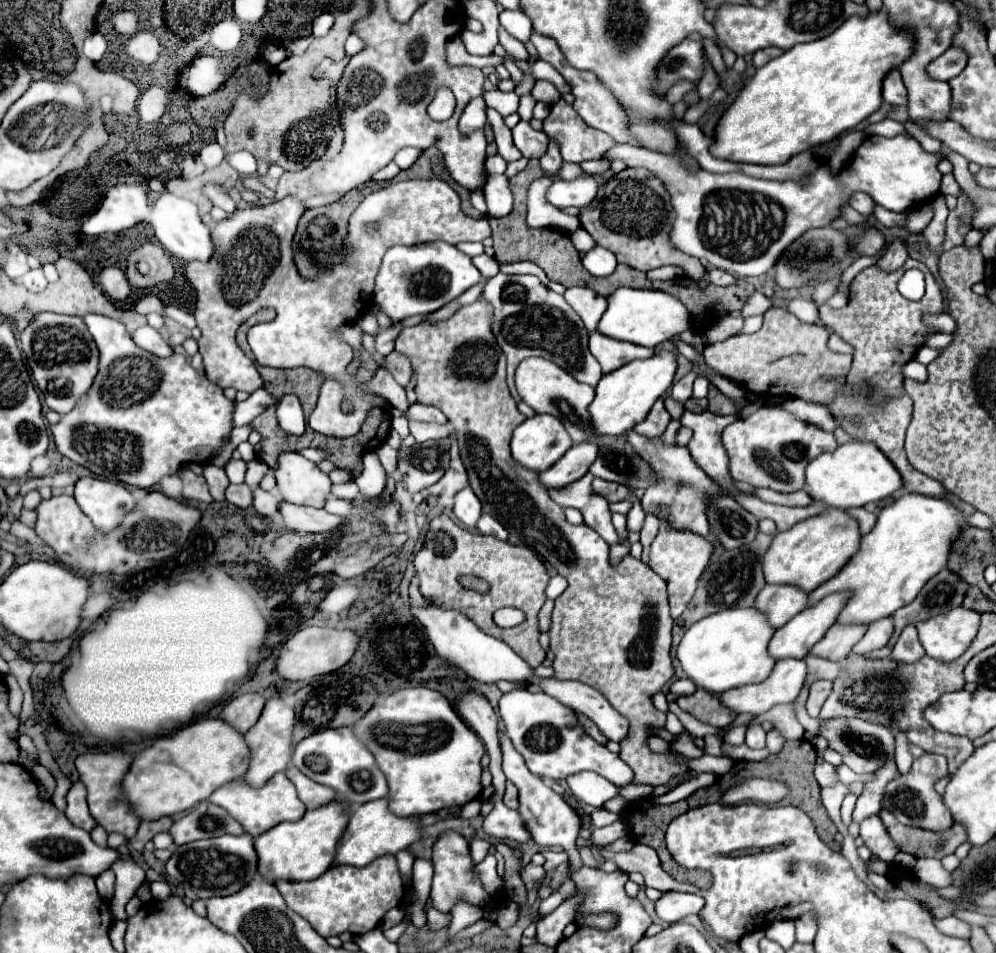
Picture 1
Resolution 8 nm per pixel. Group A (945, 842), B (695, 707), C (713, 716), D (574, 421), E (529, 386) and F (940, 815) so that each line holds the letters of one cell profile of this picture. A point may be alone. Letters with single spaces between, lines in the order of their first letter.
A
B C
D E
F

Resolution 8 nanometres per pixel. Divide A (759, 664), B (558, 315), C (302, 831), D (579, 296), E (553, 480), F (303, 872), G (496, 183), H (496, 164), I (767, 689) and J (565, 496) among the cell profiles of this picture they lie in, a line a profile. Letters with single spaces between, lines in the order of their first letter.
A
B
C F
D
E
G
H
I
J

